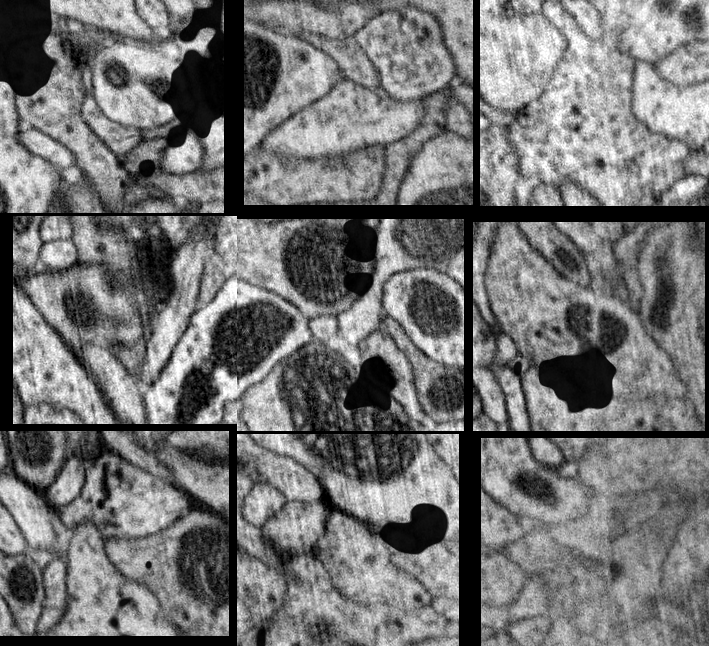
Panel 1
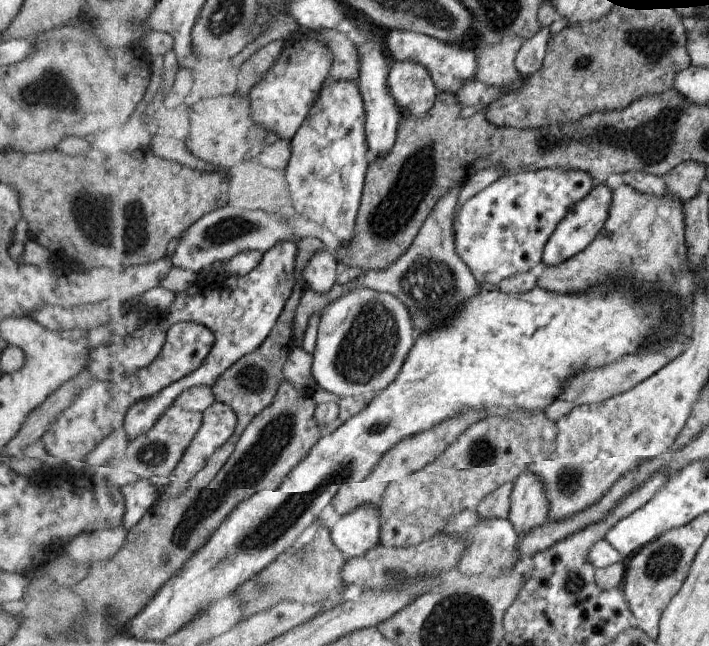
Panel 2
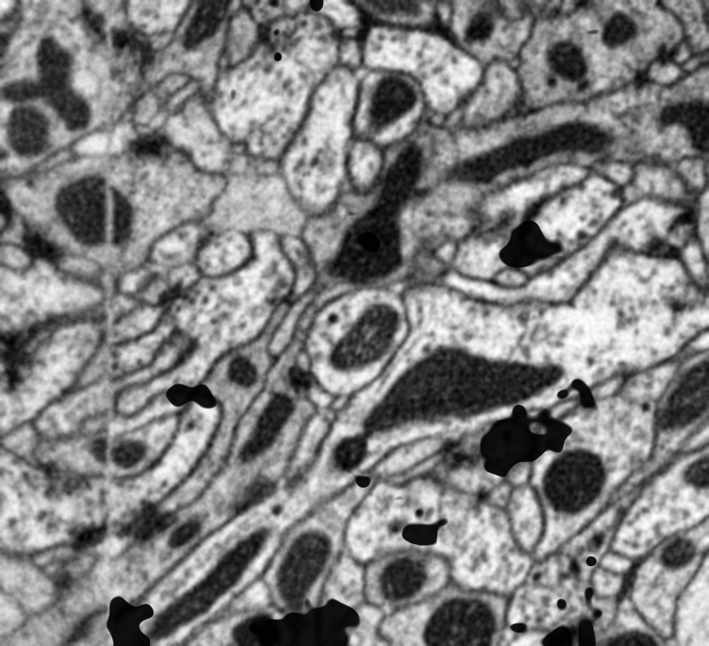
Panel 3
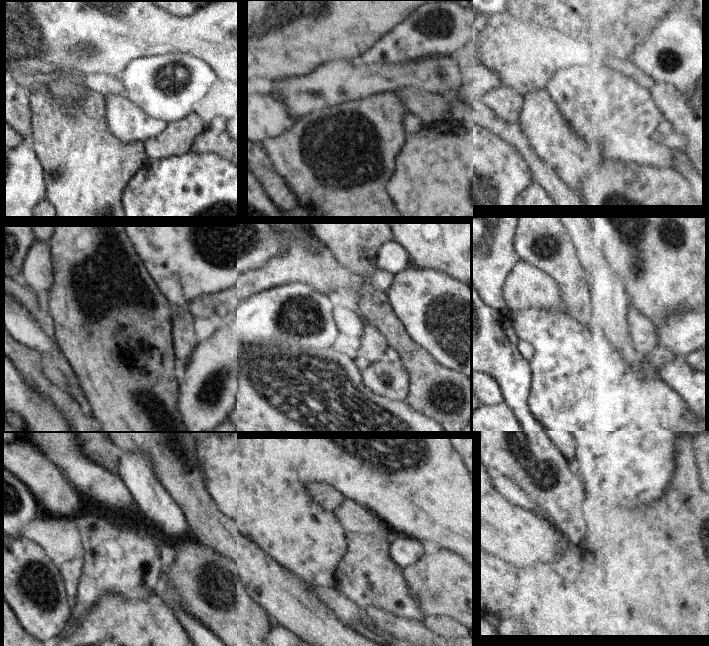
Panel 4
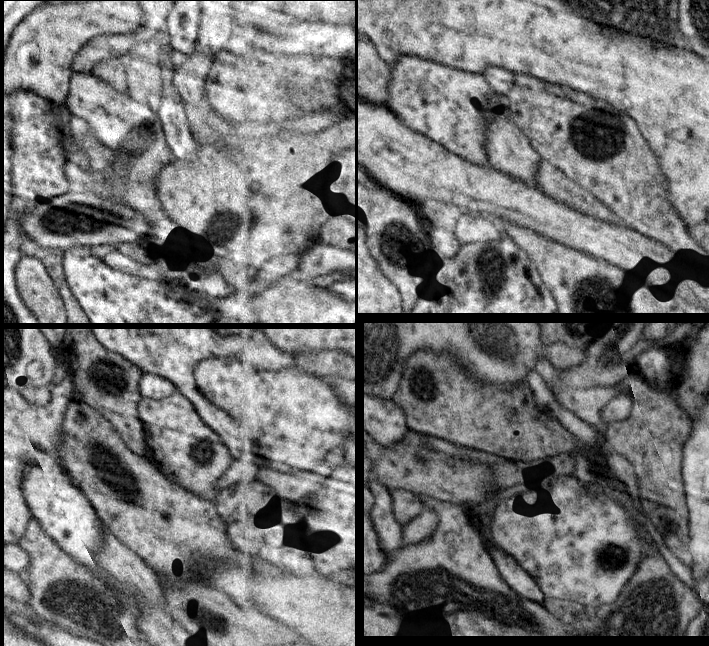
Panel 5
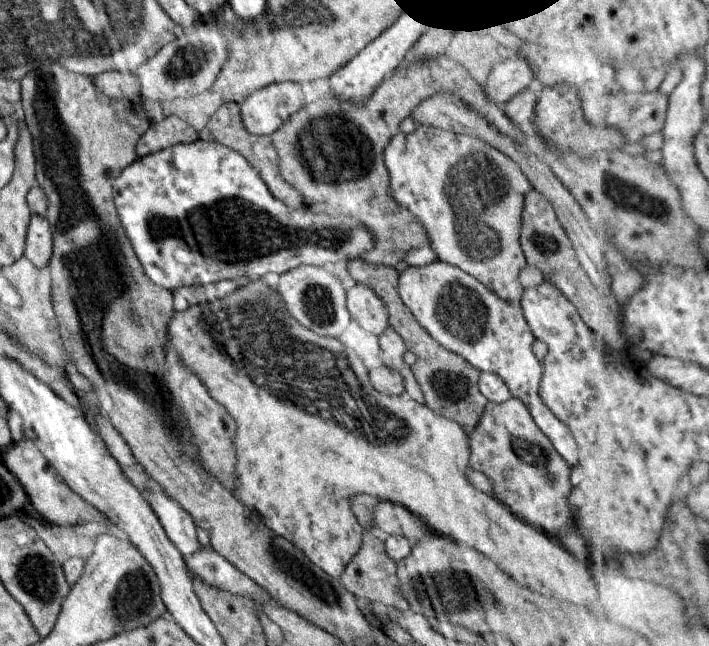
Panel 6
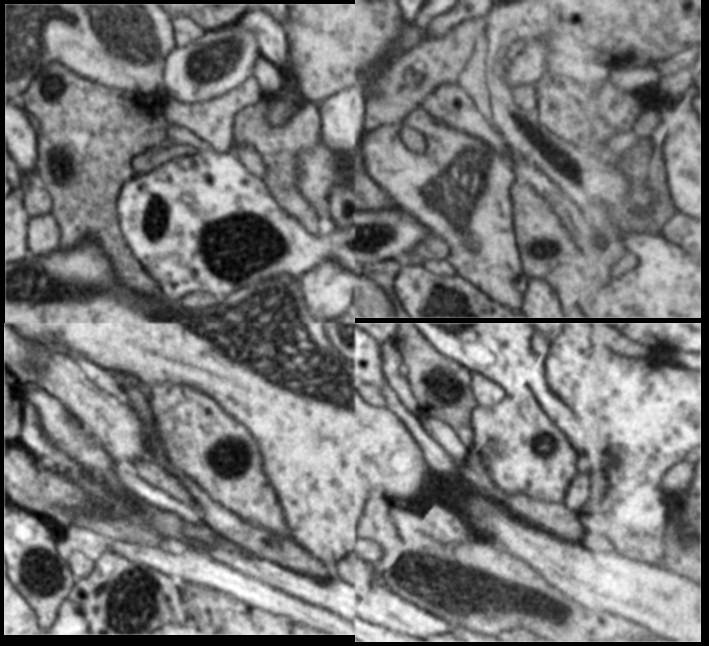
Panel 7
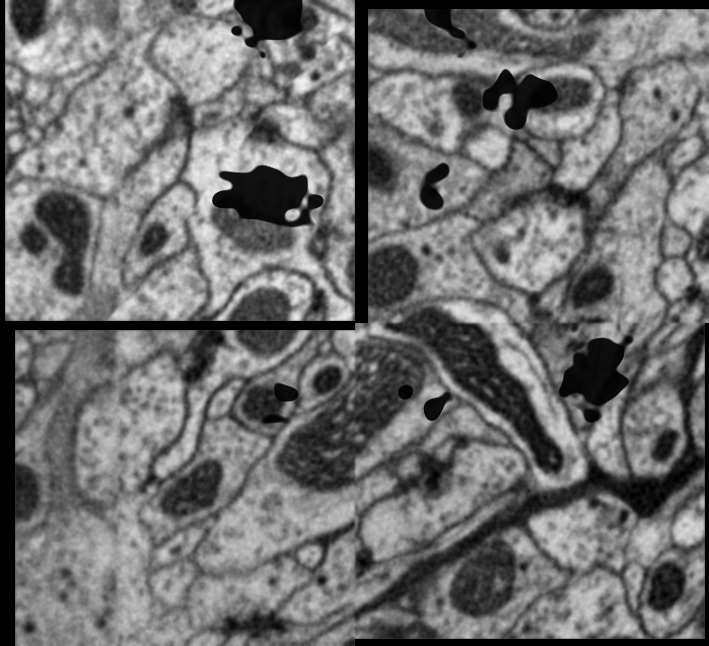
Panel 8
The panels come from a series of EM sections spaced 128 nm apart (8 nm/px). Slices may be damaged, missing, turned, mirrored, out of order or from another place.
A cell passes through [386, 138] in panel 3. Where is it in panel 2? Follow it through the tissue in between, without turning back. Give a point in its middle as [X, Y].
[411, 85]

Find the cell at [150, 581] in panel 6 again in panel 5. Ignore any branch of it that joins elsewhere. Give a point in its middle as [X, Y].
[491, 283]

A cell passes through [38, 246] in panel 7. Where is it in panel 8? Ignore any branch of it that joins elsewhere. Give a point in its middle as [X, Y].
[675, 278]

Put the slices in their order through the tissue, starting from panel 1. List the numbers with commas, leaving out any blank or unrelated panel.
1, 8, 4, 6, 7, 5, 2, 3

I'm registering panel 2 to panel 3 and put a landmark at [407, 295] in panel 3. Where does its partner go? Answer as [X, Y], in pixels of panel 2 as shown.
[416, 295]

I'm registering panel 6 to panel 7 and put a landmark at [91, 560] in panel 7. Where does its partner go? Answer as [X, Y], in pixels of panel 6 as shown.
[92, 563]

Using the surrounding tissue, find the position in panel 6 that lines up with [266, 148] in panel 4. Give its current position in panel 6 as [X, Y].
[255, 148]

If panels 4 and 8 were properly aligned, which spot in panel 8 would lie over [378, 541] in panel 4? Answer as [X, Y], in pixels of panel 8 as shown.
[338, 546]

